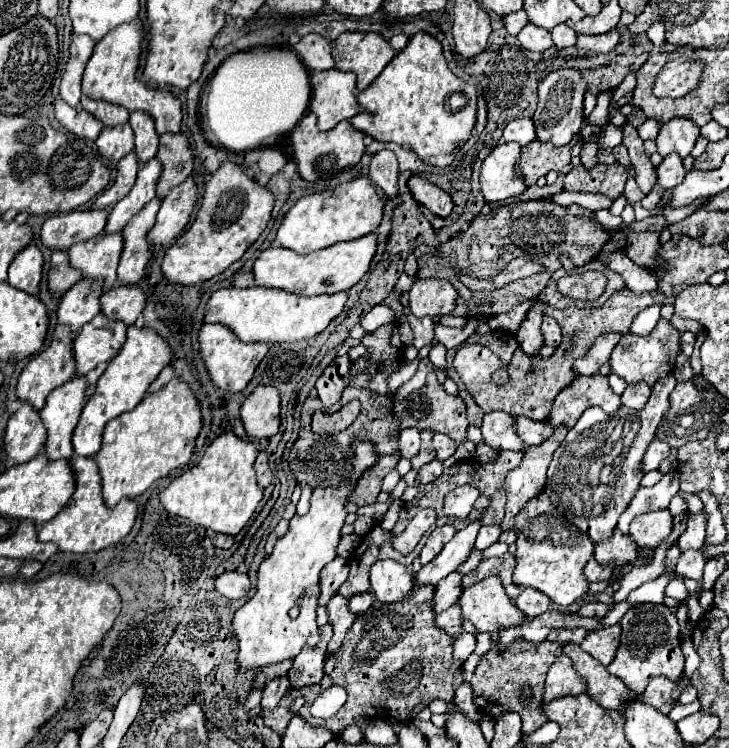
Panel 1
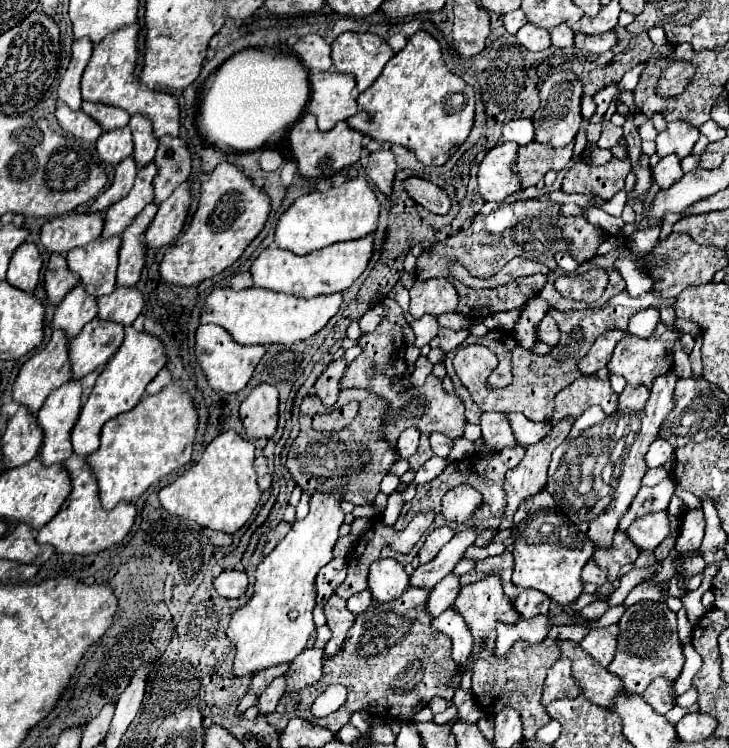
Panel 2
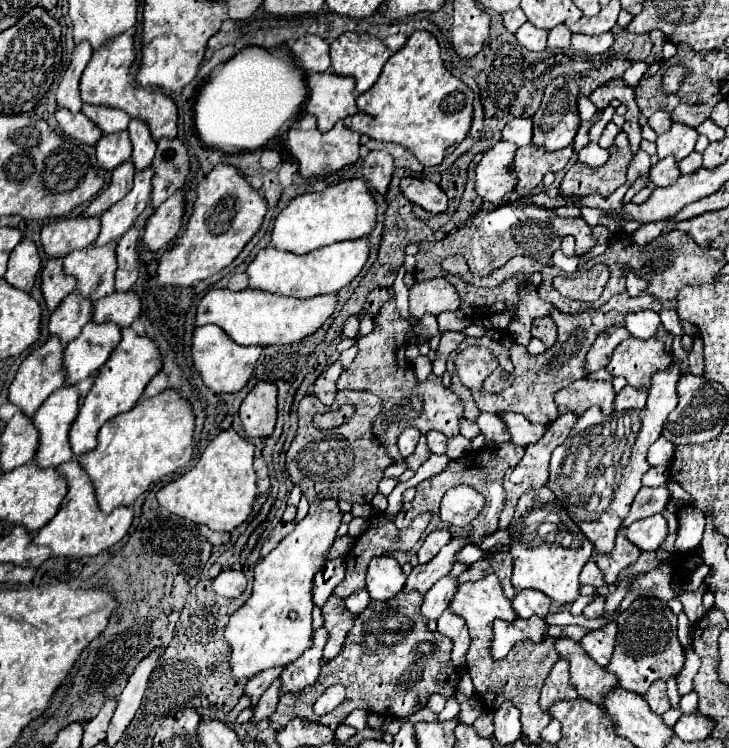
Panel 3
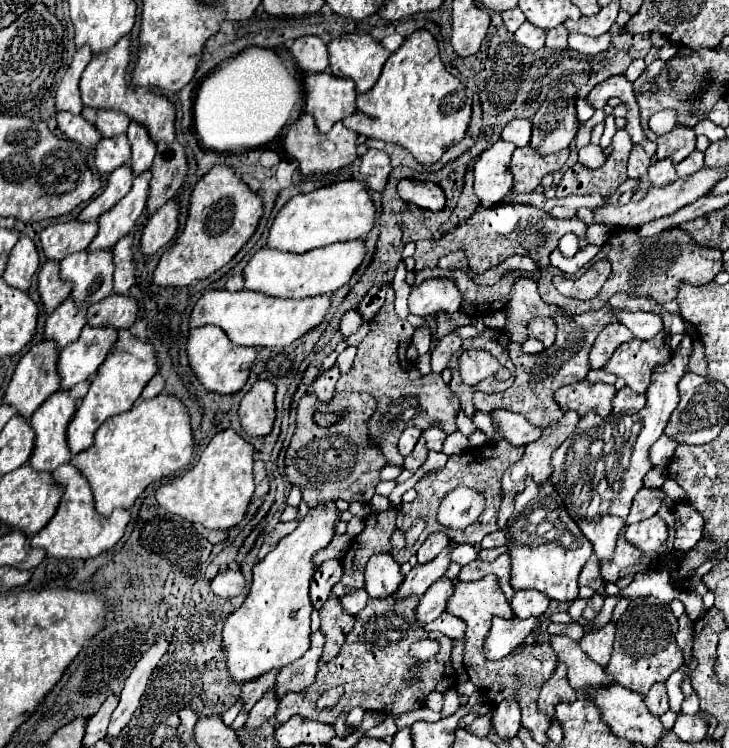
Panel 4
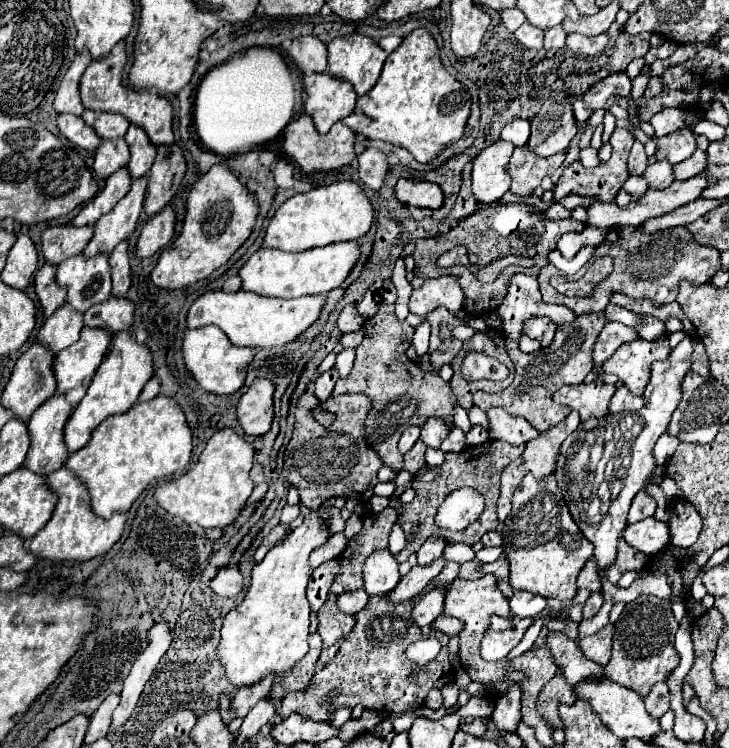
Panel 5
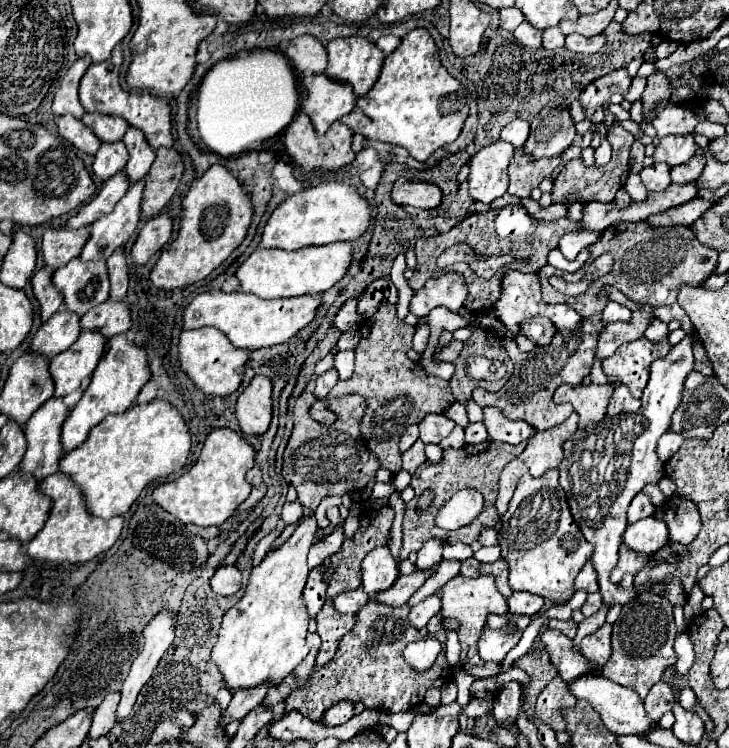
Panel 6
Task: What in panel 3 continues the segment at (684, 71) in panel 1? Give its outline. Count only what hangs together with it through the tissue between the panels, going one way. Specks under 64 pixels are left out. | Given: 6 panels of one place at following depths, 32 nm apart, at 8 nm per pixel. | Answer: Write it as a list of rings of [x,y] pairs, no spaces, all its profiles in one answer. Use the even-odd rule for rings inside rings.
[[[680,64],[670,66],[670,68],[664,72],[664,78],[662,78],[664,92],[666,92],[666,94],[676,94],[686,74],[688,74],[688,70],[686,70],[686,68],[682,68]]]

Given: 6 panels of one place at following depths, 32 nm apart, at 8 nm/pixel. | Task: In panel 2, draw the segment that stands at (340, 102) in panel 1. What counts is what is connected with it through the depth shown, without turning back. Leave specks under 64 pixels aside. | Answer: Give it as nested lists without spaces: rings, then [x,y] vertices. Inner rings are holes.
[[[318,72],[310,74],[310,102],[308,112],[318,118],[320,130],[332,130],[336,122],[346,120],[358,112],[354,88],[356,80],[352,74],[342,72]]]

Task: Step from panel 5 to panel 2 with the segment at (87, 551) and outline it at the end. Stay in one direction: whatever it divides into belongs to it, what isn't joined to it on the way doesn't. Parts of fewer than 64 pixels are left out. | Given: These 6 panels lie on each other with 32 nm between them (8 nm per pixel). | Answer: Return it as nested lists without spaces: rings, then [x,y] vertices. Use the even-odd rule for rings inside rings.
[[[72,454],[64,466],[72,478],[72,494],[64,502],[64,508],[38,530],[36,542],[52,544],[60,554],[96,554],[122,542],[134,524],[136,506],[132,502],[120,502],[114,510],[104,510],[98,496],[98,482],[88,468],[88,460]]]

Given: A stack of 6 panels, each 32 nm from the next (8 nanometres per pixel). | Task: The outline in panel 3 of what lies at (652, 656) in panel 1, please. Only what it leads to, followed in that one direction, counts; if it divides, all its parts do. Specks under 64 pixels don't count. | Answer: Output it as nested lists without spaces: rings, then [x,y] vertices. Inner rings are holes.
[[[640,598],[630,604],[628,610],[622,612],[616,624],[616,650],[606,670],[618,676],[620,686],[624,690],[644,694],[654,680],[668,680],[670,676],[676,676],[682,670],[684,648],[680,646],[676,636],[676,614],[668,608],[666,602],[656,598]]]

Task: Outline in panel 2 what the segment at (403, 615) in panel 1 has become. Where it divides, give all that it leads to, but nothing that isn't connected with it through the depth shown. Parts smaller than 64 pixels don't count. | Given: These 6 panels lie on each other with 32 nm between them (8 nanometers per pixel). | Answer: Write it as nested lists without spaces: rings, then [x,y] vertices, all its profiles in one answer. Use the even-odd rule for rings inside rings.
[[[410,588],[404,596],[400,596],[394,602],[374,600],[366,612],[356,616],[356,622],[348,630],[348,636],[340,652],[332,658],[326,658],[322,680],[298,692],[286,692],[276,710],[266,714],[266,722],[274,730],[282,732],[294,716],[300,716],[312,724],[326,726],[328,730],[338,732],[342,726],[350,722],[350,716],[356,710],[366,712],[370,716],[386,716],[406,722],[412,720],[412,716],[420,708],[428,706],[428,702],[434,696],[440,696],[450,702],[456,688],[460,686],[462,674],[458,664],[450,656],[452,640],[430,626],[432,616],[426,612],[428,596],[430,590]],[[330,684],[346,686],[348,700],[338,712],[330,714],[328,718],[314,718],[310,714],[310,706],[316,700],[316,696],[320,696],[320,692],[324,692]],[[296,702],[300,702],[300,706],[296,706]]]

